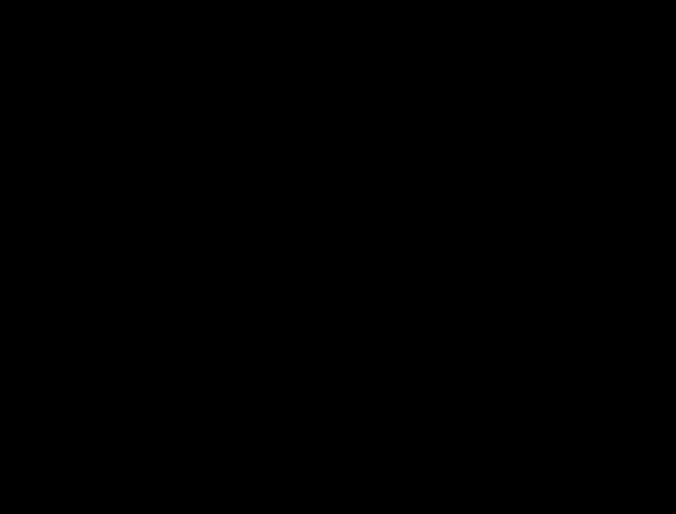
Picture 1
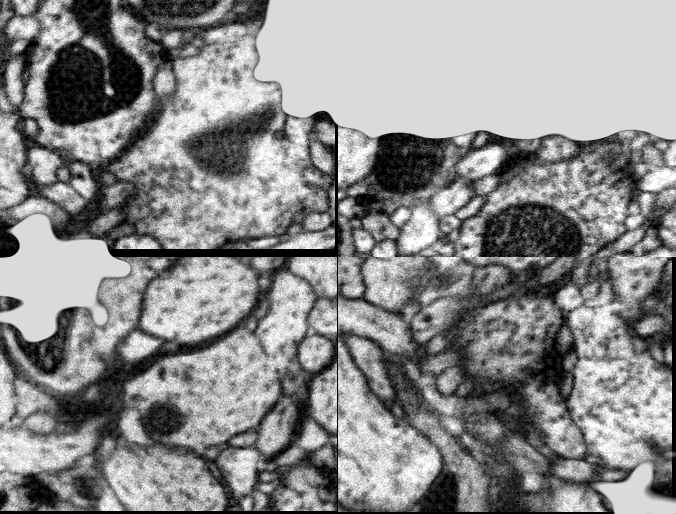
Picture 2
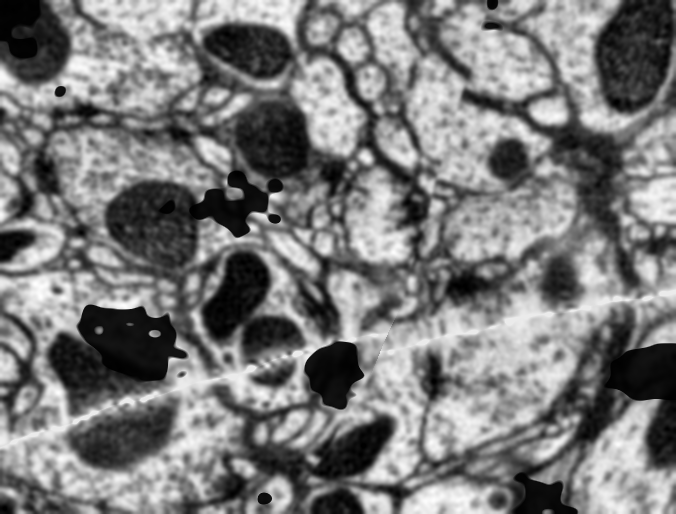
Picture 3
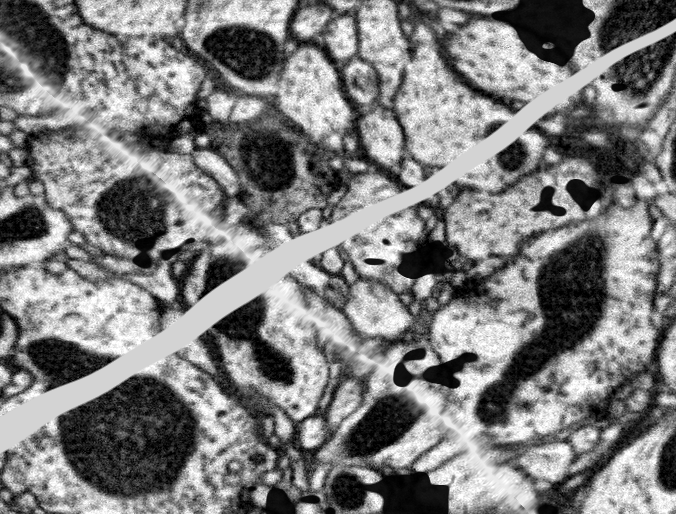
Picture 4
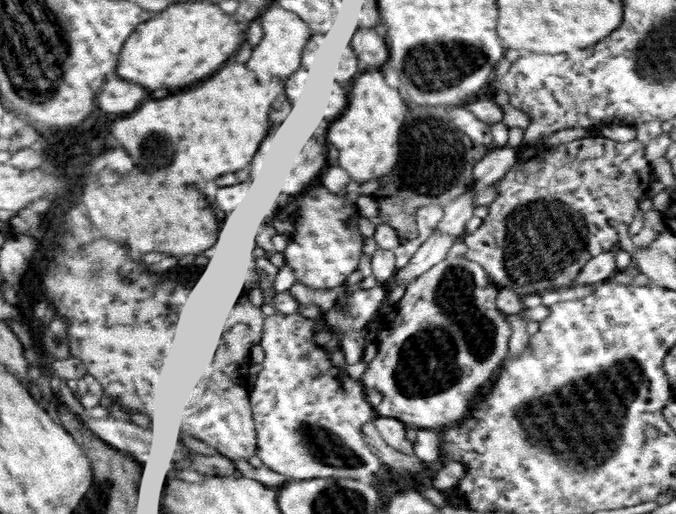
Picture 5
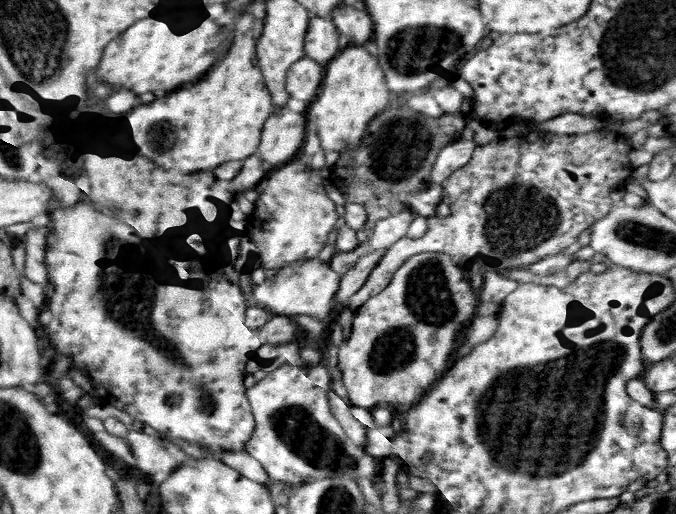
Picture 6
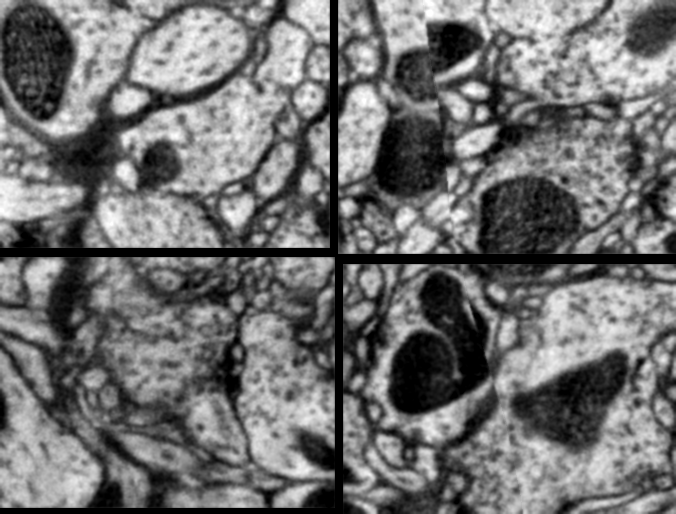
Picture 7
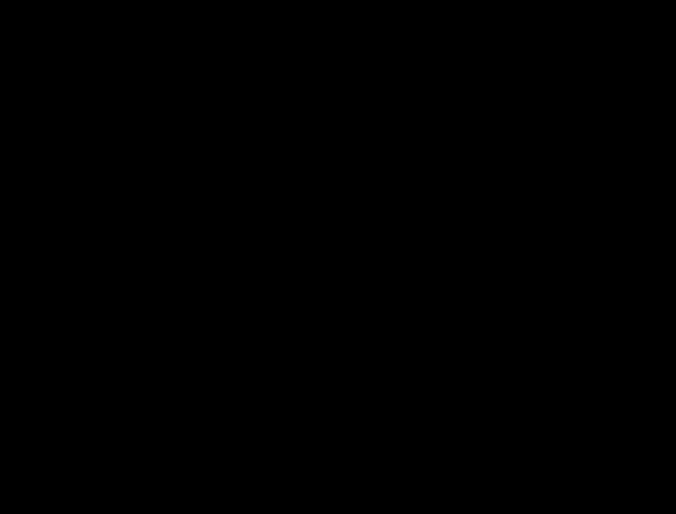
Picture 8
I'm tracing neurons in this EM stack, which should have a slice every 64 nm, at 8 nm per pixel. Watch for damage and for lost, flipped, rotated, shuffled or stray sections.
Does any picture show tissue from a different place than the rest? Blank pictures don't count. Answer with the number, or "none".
none

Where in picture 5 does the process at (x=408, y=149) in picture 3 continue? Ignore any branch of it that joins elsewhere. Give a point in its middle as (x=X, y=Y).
(x=305, y=158)

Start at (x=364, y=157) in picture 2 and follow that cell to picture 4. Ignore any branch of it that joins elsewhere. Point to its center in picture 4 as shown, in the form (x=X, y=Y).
(x=310, y=93)

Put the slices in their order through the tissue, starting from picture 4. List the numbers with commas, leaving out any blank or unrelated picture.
4, 6, 3, 5, 7, 2

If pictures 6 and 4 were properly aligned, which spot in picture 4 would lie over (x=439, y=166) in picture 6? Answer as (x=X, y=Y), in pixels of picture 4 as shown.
(x=226, y=172)

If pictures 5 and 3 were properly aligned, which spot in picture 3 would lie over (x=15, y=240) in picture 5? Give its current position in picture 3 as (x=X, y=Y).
(x=641, y=256)

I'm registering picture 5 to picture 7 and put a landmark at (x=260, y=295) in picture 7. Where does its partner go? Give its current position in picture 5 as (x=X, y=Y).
(x=278, y=295)

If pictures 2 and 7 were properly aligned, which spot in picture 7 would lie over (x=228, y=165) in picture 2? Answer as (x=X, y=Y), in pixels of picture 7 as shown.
(x=572, y=424)

